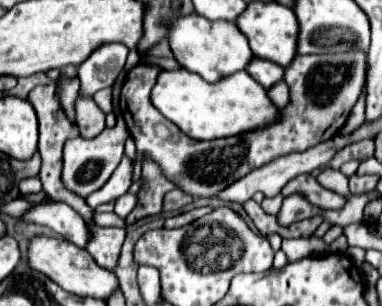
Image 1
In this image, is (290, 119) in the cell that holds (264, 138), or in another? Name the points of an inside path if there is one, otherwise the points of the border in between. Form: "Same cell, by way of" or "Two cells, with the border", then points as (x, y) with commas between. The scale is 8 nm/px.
Same cell, by way of (277, 130)

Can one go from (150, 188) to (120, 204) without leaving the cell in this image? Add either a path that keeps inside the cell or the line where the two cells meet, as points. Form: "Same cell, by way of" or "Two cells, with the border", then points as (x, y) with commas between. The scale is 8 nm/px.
Two cells, with the border (126, 218), (127, 215), (131, 214), (131, 211), (134, 210), (135, 205), (138, 203), (138, 194)

